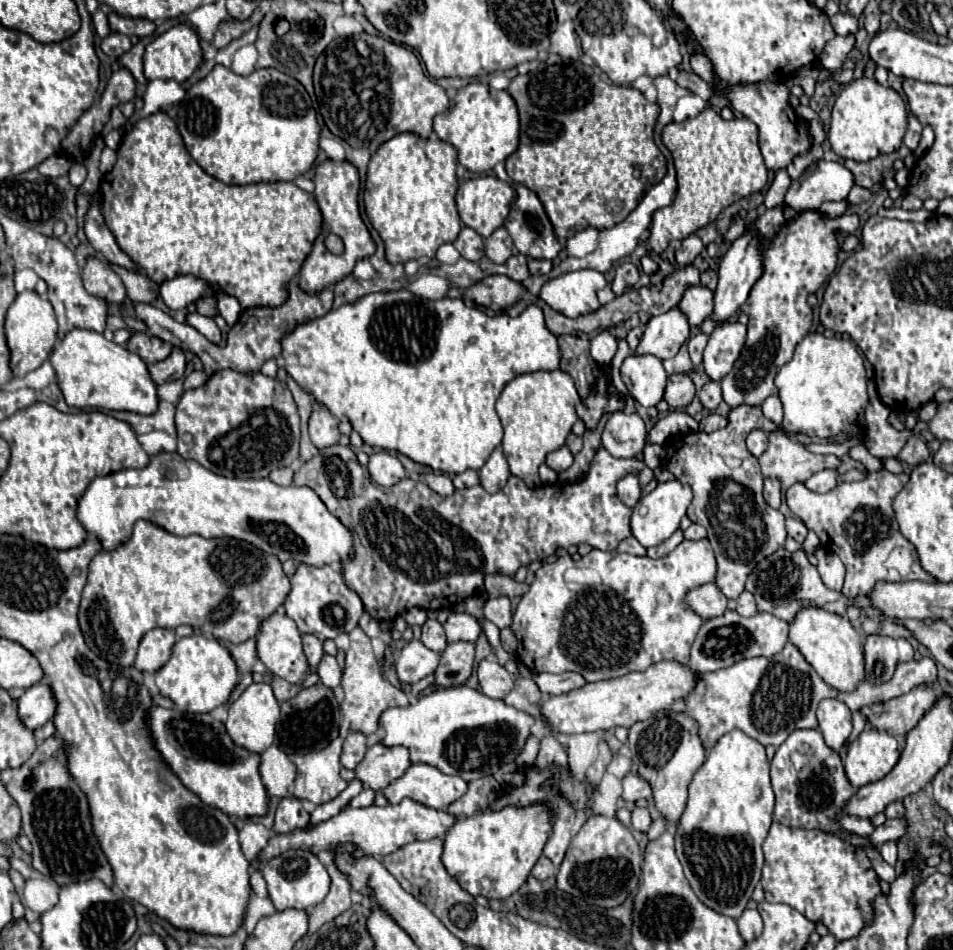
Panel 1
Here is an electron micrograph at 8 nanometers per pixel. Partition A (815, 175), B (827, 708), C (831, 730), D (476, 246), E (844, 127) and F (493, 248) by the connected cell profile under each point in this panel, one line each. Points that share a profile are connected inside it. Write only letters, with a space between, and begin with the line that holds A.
A
B C
D
E
F

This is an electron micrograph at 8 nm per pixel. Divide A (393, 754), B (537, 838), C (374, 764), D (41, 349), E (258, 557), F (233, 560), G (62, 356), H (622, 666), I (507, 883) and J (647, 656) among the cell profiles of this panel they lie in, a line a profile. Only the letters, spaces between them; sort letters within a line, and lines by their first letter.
A C
B I
D
E F
G
H J

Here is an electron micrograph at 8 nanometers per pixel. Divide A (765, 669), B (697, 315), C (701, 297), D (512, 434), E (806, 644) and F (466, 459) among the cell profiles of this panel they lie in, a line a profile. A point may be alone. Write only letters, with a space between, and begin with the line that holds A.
A
B C
D
E
F

